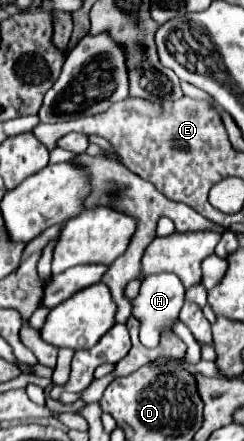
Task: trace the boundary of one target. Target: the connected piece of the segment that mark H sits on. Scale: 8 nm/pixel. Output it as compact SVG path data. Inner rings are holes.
M155 274L143 280L139 294L131 300L133 304L131 316L141 322L141 342L147 348L155 348L159 344L163 330L171 330L175 326L175 322L179 320L181 304L185 302L183 296L185 296L185 288L175 274Z

